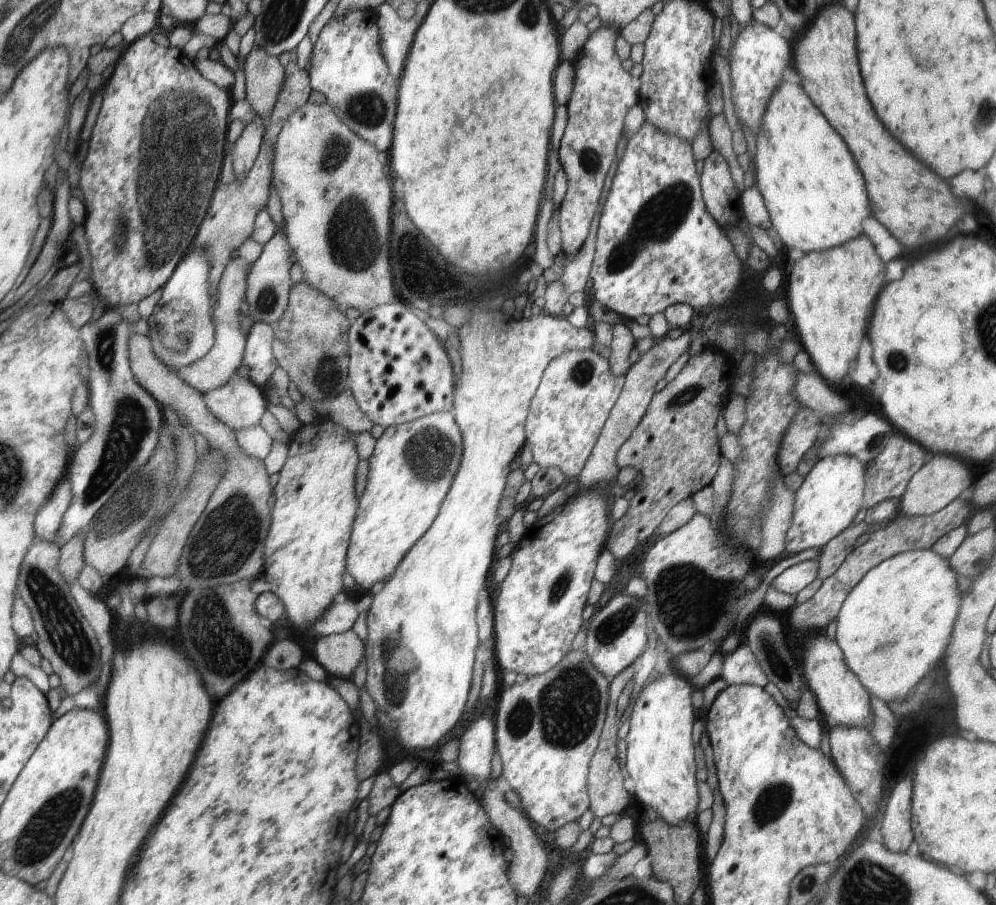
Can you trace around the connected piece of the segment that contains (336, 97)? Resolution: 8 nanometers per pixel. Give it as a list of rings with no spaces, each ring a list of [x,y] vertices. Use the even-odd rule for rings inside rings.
[[[352,10],[340,20],[330,19],[314,41],[310,64],[311,88],[325,94],[340,119],[358,136],[388,151],[393,144],[392,124],[396,124],[394,112],[399,82],[381,50],[377,14],[372,10]]]

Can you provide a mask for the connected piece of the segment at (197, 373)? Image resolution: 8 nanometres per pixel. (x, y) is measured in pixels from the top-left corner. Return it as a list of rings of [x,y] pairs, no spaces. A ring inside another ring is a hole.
[[[251,235],[250,239],[239,248],[238,256],[230,260],[221,276],[219,291],[214,298],[216,306],[213,308],[213,323],[216,325],[216,342],[208,355],[202,356],[200,360],[186,368],[175,370],[178,378],[184,380],[184,384],[192,386],[194,390],[204,393],[224,386],[230,380],[230,376],[243,364],[247,337],[242,334],[242,328],[240,328],[240,306],[246,296],[248,268],[260,258],[262,251],[263,245],[256,242]]]

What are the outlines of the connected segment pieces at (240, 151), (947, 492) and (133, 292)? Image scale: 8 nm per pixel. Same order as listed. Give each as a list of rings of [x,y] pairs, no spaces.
[[[258,115],[252,122],[245,124],[242,134],[234,142],[231,156],[233,157],[233,170],[238,182],[242,182],[248,176],[248,172],[252,170],[252,166],[258,158],[258,152],[262,148],[262,142],[264,142],[264,131],[264,122]]]
[[[934,454],[930,462],[924,464],[914,473],[914,476],[910,477],[908,486],[900,498],[900,513],[906,516],[934,514],[952,503],[954,498],[958,498],[960,492],[970,485],[972,485],[970,474],[962,462],[958,462],[956,458],[950,458],[950,455]]]
[[[152,31],[129,44],[103,90],[104,108],[94,128],[92,148],[79,184],[86,192],[84,225],[96,276],[91,280],[96,294],[114,309],[138,303],[164,287],[177,270],[176,266],[180,266],[178,262],[192,244],[194,234],[198,234],[198,226],[212,206],[212,190],[220,174],[230,98],[226,90],[194,70],[194,64],[178,47],[158,46]]]

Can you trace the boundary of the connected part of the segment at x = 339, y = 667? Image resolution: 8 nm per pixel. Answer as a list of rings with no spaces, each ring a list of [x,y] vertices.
[[[352,630],[321,636],[314,644],[315,660],[321,664],[328,677],[352,679],[355,668],[365,656],[365,644]]]

